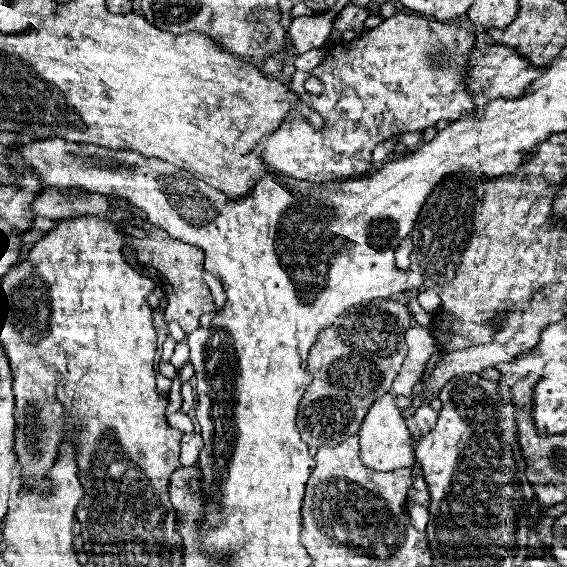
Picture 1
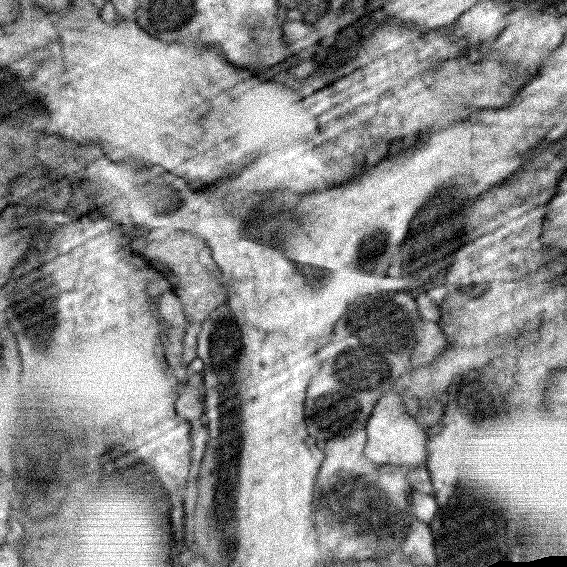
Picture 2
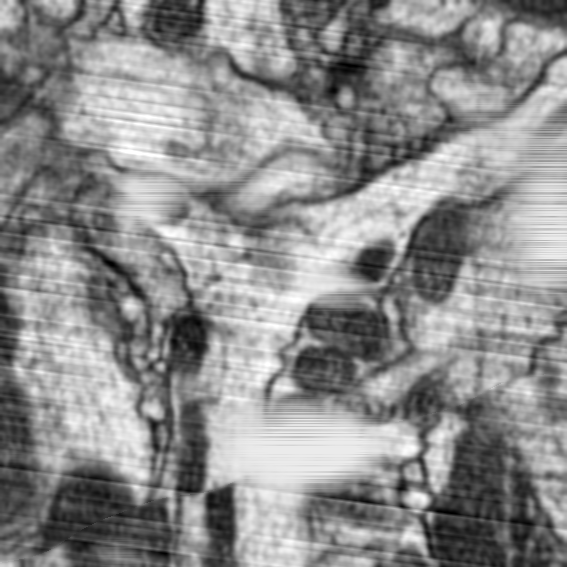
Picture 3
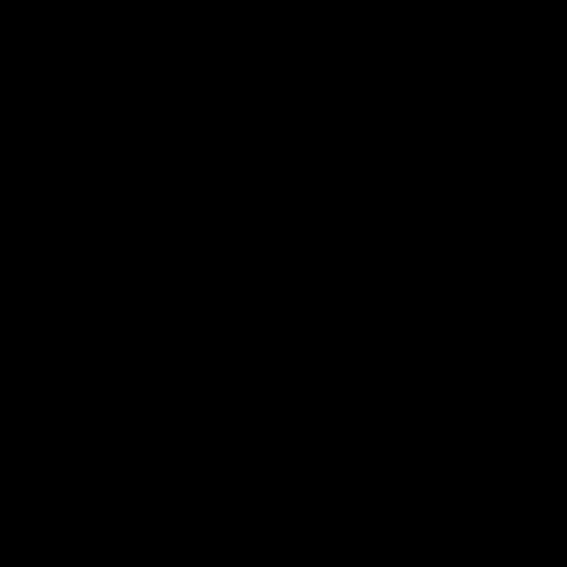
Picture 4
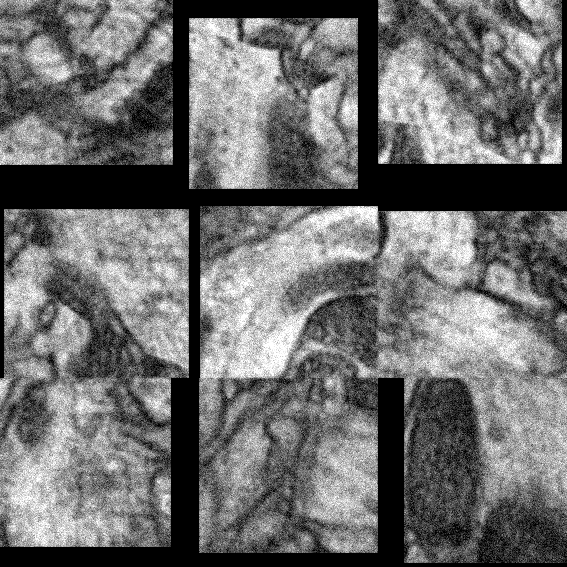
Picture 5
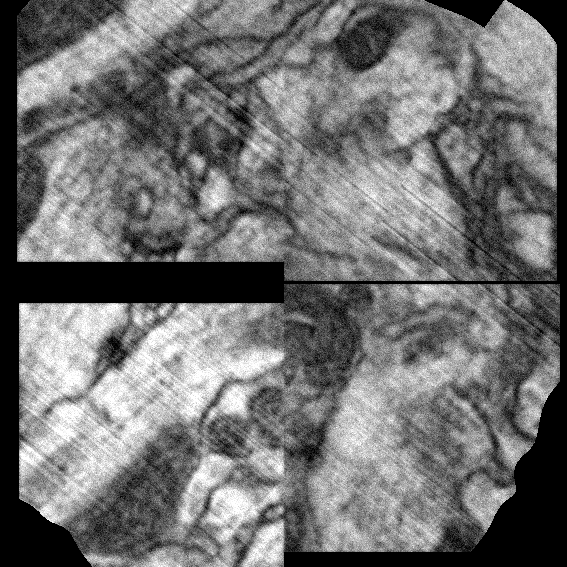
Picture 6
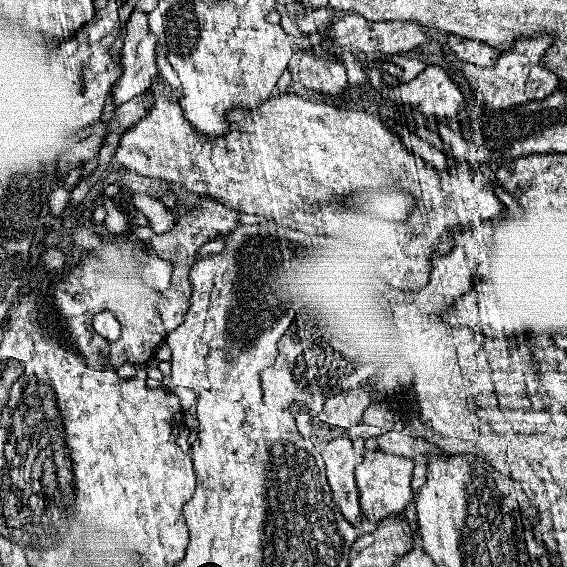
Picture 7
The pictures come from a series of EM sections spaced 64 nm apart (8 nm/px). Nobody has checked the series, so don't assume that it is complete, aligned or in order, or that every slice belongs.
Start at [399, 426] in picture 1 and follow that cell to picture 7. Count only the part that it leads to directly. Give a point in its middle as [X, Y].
[384, 482]

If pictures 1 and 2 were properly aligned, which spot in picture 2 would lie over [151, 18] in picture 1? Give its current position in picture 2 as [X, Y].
[144, 25]

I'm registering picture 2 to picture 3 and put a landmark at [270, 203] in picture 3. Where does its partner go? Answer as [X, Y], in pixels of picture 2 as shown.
[265, 197]

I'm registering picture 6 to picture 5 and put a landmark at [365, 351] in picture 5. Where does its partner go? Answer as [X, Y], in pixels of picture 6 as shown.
[314, 361]

